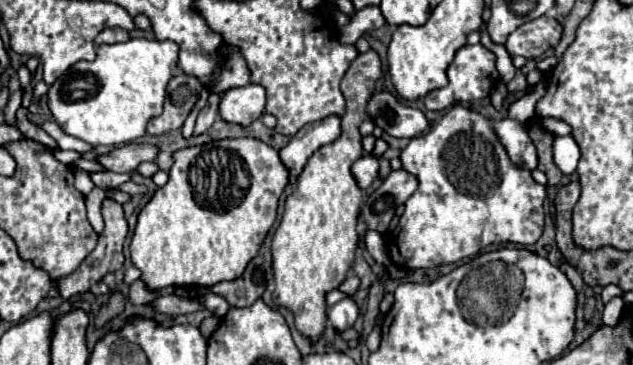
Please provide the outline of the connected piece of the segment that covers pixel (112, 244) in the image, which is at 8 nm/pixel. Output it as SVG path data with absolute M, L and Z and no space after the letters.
M105 200L103 202L103 220L105 220L105 230L103 234L99 236L99 244L95 246L95 250L81 262L81 266L67 278L61 278L57 288L61 292L61 298L69 300L71 296L75 294L85 294L93 284L97 284L105 274L109 272L115 272L123 266L123 242L125 242L125 236L127 236L127 220L123 216L123 208L121 204L113 202L113 200Z

